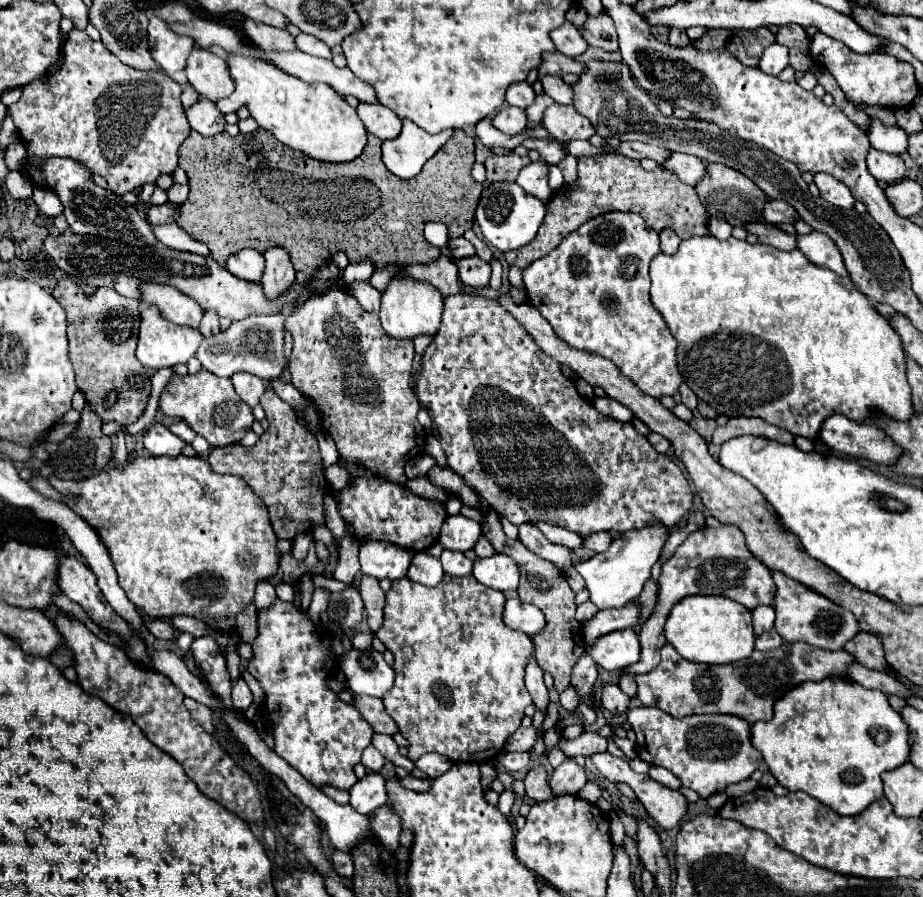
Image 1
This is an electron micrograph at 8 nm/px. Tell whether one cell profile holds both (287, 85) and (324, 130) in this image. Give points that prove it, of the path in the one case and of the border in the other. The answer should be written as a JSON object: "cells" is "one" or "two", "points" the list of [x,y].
{"cells":"one","points":[[304,118]]}

